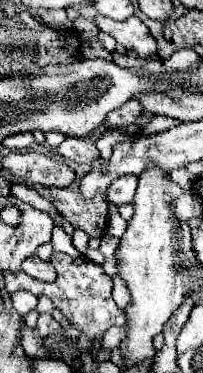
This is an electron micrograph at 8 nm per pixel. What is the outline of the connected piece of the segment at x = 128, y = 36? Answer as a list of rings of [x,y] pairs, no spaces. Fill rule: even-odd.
[[[97,16],[95,20],[99,30],[111,34],[119,44],[135,52],[139,58],[153,58],[153,54],[157,54],[157,40],[137,16],[131,16],[125,22],[115,22],[105,16]]]

